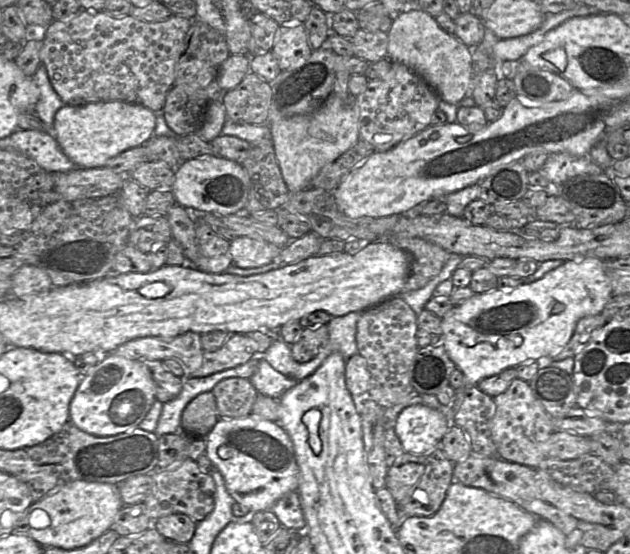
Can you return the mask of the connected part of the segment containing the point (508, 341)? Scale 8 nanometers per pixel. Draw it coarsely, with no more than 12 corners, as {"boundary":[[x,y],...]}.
{"boundary":[[604,260],[475,294],[437,339],[465,386],[555,357],[612,296]]}

